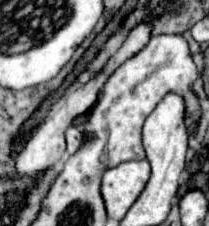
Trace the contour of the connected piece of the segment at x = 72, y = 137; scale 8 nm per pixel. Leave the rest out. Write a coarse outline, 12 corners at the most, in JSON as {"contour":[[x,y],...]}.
{"contour":[[67,128],[67,154],[75,154],[83,142],[83,132]]}

